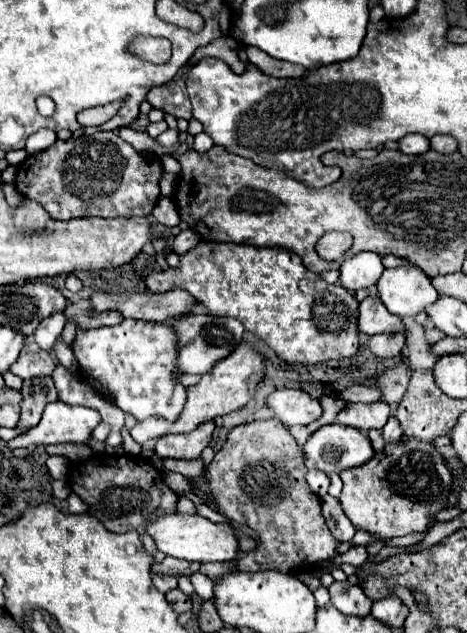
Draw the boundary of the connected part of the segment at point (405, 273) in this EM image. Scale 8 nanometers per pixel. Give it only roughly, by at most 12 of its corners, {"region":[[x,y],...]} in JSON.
{"region":[[411,264],[383,270],[377,290],[387,310],[413,318],[439,298]]}

